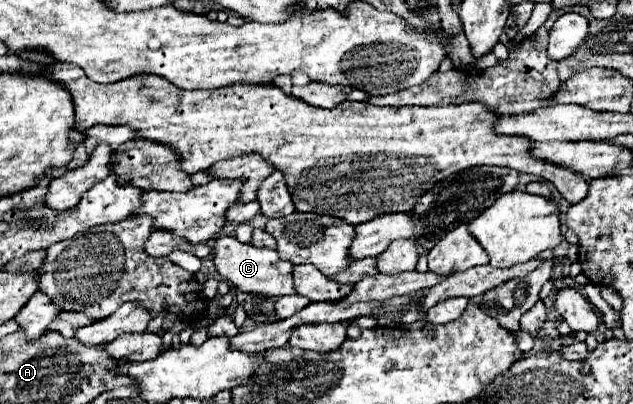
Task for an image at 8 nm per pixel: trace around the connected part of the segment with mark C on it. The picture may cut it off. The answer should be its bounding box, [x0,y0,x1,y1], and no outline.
[214,236,296,298]

